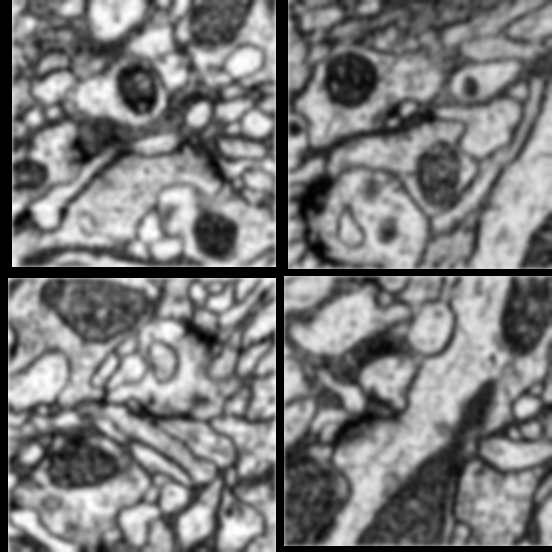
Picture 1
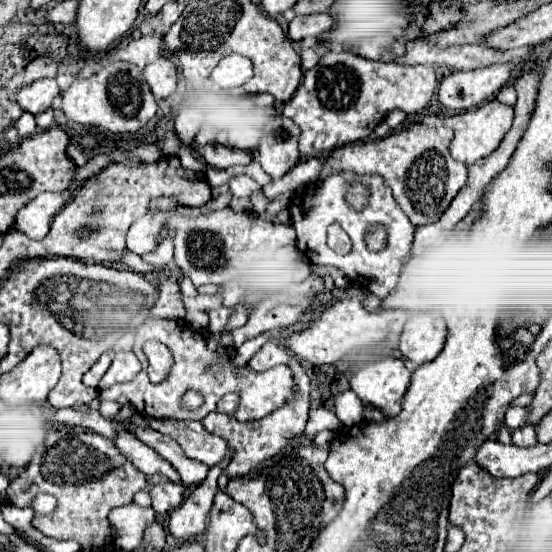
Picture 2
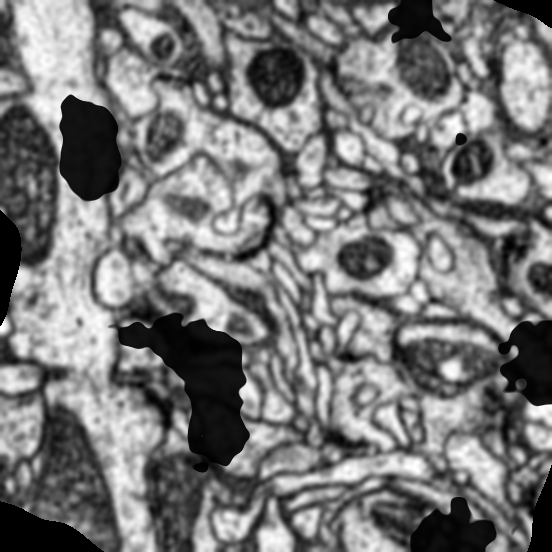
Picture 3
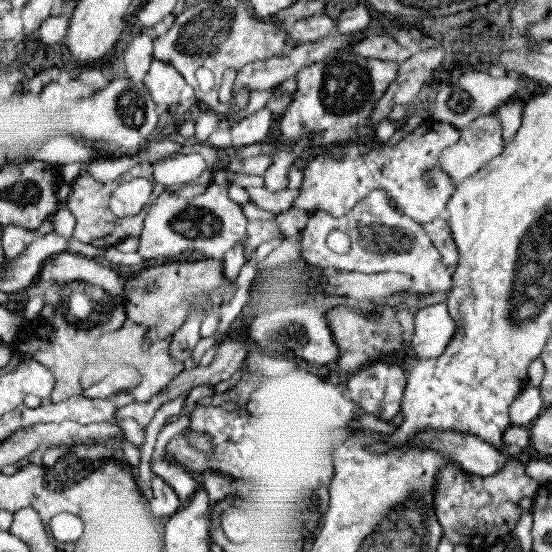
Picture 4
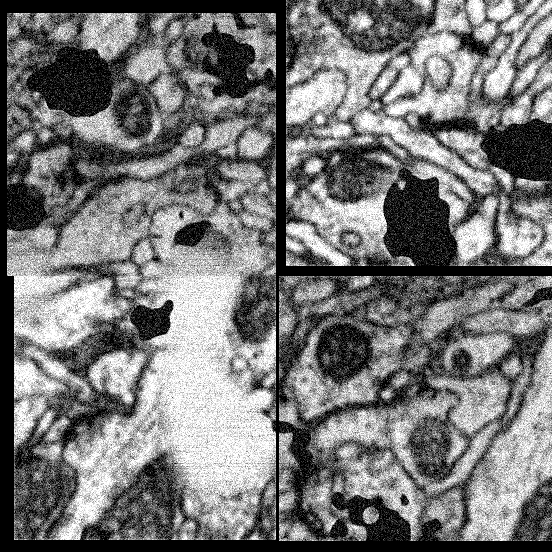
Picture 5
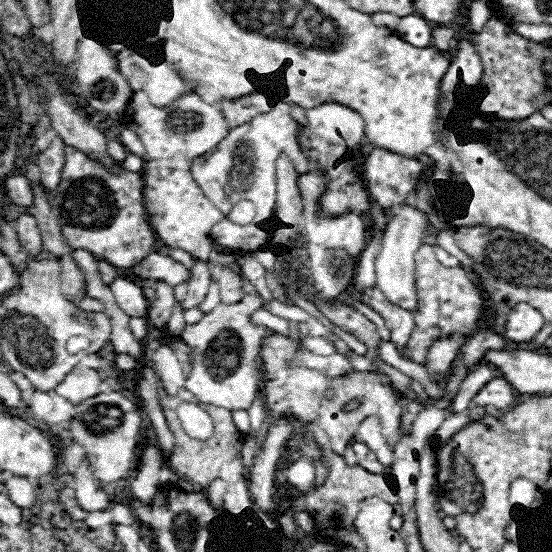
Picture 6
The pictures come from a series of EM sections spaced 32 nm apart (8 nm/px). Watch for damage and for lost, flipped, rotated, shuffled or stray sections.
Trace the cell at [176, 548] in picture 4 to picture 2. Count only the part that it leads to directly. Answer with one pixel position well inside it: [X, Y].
[190, 519]

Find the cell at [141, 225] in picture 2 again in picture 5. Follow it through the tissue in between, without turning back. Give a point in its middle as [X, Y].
[143, 253]

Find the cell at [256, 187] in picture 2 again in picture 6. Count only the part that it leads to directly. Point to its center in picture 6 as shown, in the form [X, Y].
[200, 280]

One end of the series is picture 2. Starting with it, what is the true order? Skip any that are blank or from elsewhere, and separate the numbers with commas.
2, 1, 5, 3, 6, 4

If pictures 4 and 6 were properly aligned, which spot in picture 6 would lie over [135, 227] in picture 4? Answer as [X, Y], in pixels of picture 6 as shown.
[224, 416]

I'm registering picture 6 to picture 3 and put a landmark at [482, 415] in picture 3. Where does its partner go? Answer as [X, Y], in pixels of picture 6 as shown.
[332, 518]

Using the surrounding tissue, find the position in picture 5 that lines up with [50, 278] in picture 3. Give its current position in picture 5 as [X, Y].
[225, 340]

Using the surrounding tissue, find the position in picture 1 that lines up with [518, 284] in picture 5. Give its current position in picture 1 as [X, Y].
[526, 12]

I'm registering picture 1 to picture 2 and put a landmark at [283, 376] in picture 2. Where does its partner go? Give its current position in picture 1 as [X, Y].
[290, 369]

